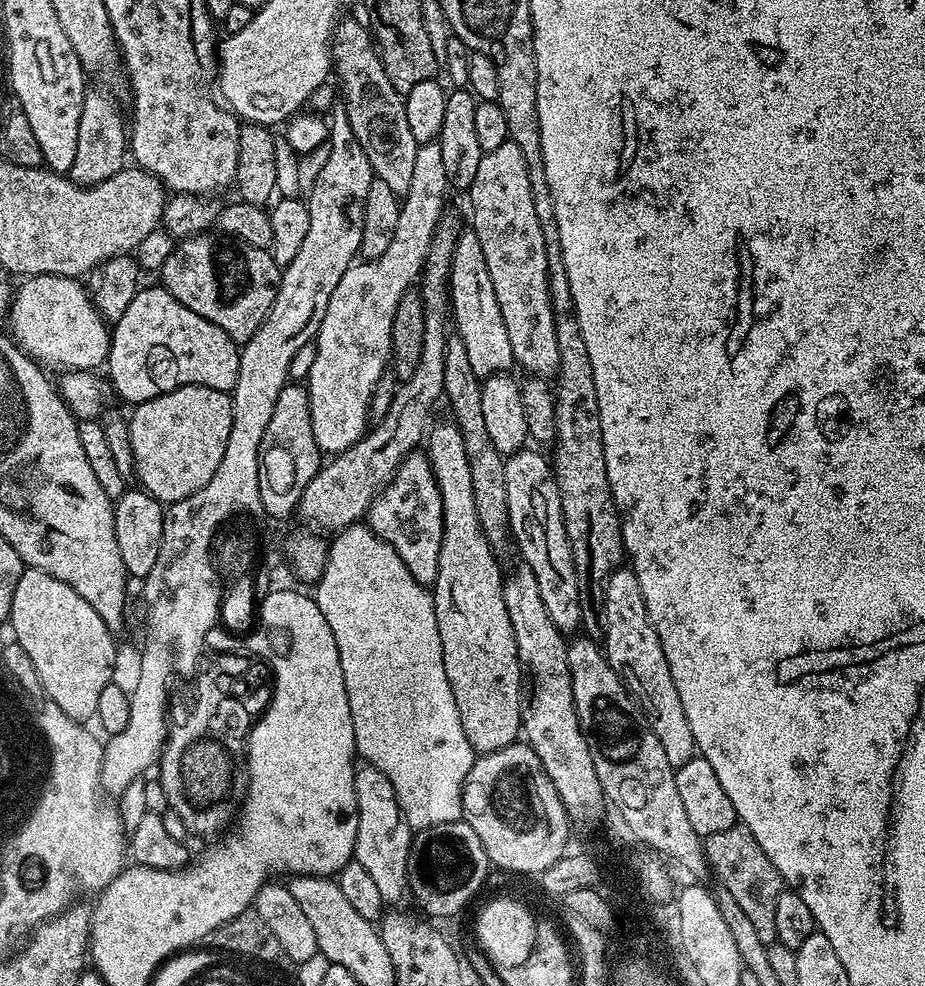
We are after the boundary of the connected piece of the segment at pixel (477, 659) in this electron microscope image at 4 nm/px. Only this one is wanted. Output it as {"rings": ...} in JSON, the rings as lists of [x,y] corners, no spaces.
{"rings":[[[455,422],[440,424],[431,429],[426,436],[426,455],[434,470],[434,478],[438,482],[438,494],[442,494],[442,546],[438,550],[438,574],[436,583],[431,585],[430,591],[434,602],[434,614],[438,618],[438,634],[442,638],[442,654],[446,666],[446,678],[450,682],[450,690],[454,694],[454,702],[458,706],[458,718],[462,718],[462,730],[470,742],[473,753],[483,754],[497,752],[506,746],[517,743],[522,732],[522,692],[520,696],[520,684],[522,688],[522,669],[518,658],[518,646],[514,642],[514,626],[510,626],[510,614],[506,614],[506,598],[504,597],[505,573],[500,572],[500,564],[497,553],[493,552],[486,534],[482,530],[482,522],[478,522],[478,506],[474,502],[474,486],[470,478],[470,462],[466,458],[466,446],[462,446],[462,434]]]}

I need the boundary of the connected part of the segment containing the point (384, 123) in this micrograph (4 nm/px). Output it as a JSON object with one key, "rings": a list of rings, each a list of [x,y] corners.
{"rings":[[[347,19],[337,23],[331,46],[332,70],[338,74],[343,88],[342,106],[350,128],[371,164],[373,175],[394,193],[403,196],[410,188],[419,144],[407,123],[403,95],[386,77],[371,31],[358,21]]]}

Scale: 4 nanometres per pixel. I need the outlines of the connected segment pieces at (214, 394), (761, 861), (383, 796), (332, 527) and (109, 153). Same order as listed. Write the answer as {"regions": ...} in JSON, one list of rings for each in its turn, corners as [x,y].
{"regions":[[[[187,384],[137,404],[131,412],[127,422],[133,470],[143,491],[167,506],[198,494],[214,478],[214,470],[218,470],[230,438],[232,397],[229,393]]],[[[737,822],[730,830],[703,837],[704,856],[713,877],[717,876],[719,887],[730,890],[730,898],[738,902],[738,907],[750,918],[758,938],[766,945],[777,943],[774,930],[774,917],[777,909],[778,894],[785,891],[784,879],[778,874],[774,862],[766,858],[766,850],[758,846],[758,838],[750,834],[745,824]]],[[[361,763],[357,767],[354,794],[358,798],[358,838],[354,859],[362,862],[362,866],[371,875],[385,905],[403,905],[400,903],[404,899],[407,901],[410,896],[408,859],[412,853],[414,829],[404,821],[394,786],[390,786],[390,778],[386,778],[386,774],[382,774],[382,770],[374,765]]],[[[444,214],[436,223],[434,238],[430,242],[430,252],[418,281],[418,291],[424,300],[426,314],[426,335],[422,338],[420,364],[414,369],[411,378],[397,383],[396,393],[390,402],[390,410],[386,410],[383,418],[373,423],[354,446],[350,446],[345,452],[335,453],[329,459],[332,461],[329,464],[327,461],[314,474],[314,478],[310,479],[298,507],[299,515],[304,515],[304,520],[308,523],[305,525],[323,530],[325,533],[336,534],[341,530],[351,529],[357,522],[363,521],[368,515],[372,499],[388,485],[398,466],[410,453],[417,451],[425,439],[430,428],[428,419],[432,416],[432,407],[435,406],[436,399],[439,401],[444,395],[442,370],[449,337],[448,324],[450,328],[448,275],[461,231],[462,225],[450,214]]],[[[89,87],[82,102],[82,118],[78,122],[78,146],[74,164],[67,175],[75,184],[97,184],[126,166],[126,153],[130,148],[130,136],[126,131],[126,116],[120,113],[120,104],[104,88]]]]}

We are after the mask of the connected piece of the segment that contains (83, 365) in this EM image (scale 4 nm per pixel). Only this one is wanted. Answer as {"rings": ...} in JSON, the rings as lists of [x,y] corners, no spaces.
{"rings":[[[29,276],[15,289],[12,307],[8,309],[7,323],[12,323],[10,335],[19,348],[41,365],[57,364],[60,370],[87,372],[96,370],[107,361],[110,328],[88,297],[87,287],[70,276]]]}

